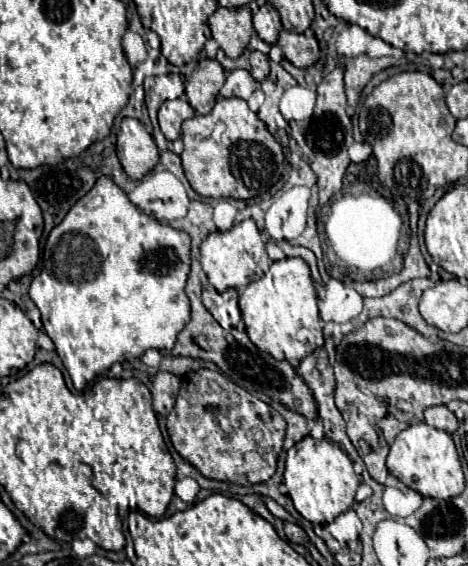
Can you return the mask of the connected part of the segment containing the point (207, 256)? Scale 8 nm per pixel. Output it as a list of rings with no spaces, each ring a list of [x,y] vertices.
[[[242,220],[240,224],[232,226],[228,232],[214,232],[200,244],[200,262],[208,276],[208,282],[218,290],[224,292],[228,288],[242,288],[248,286],[252,280],[264,276],[270,268],[272,260],[266,254],[264,240],[254,220]]]

